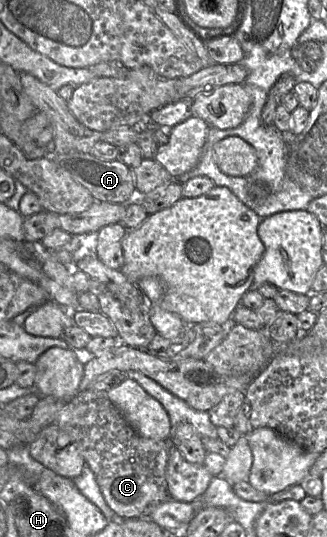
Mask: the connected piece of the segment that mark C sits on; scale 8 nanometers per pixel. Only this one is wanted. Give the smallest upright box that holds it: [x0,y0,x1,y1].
[56,389,172,519]

